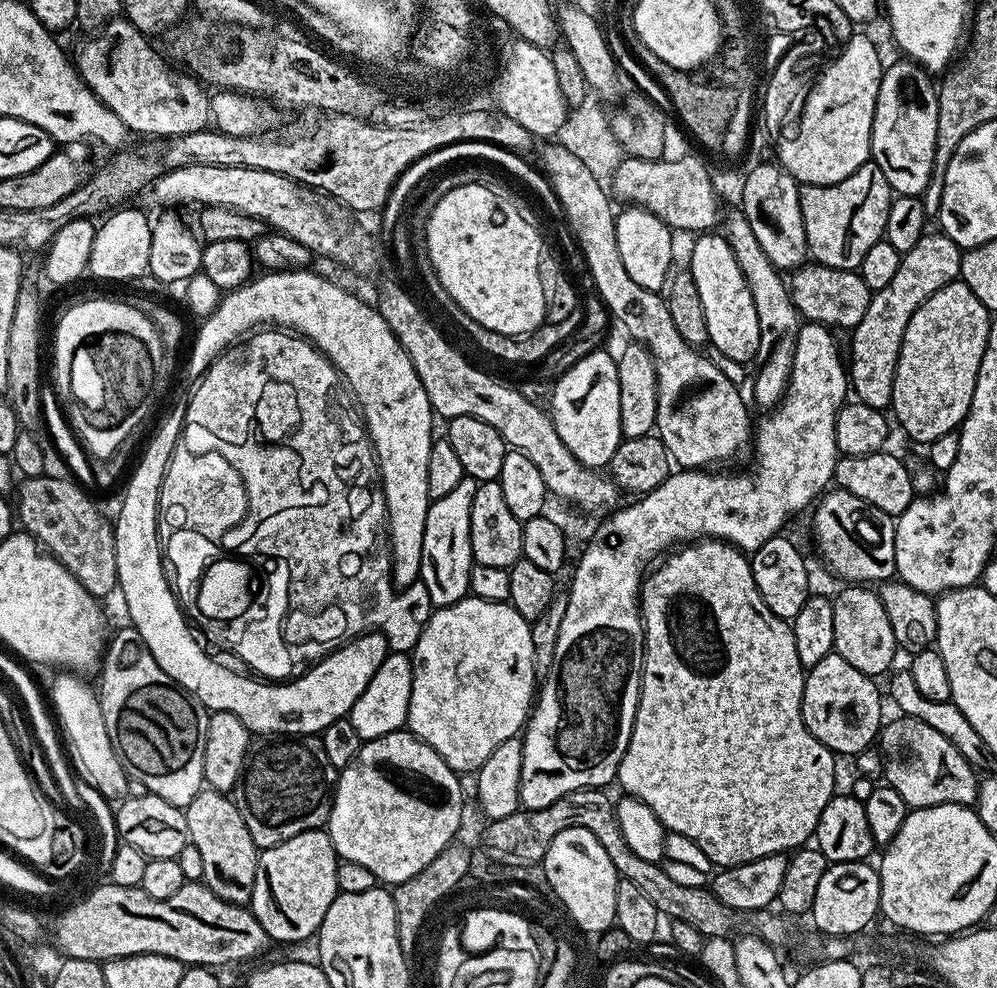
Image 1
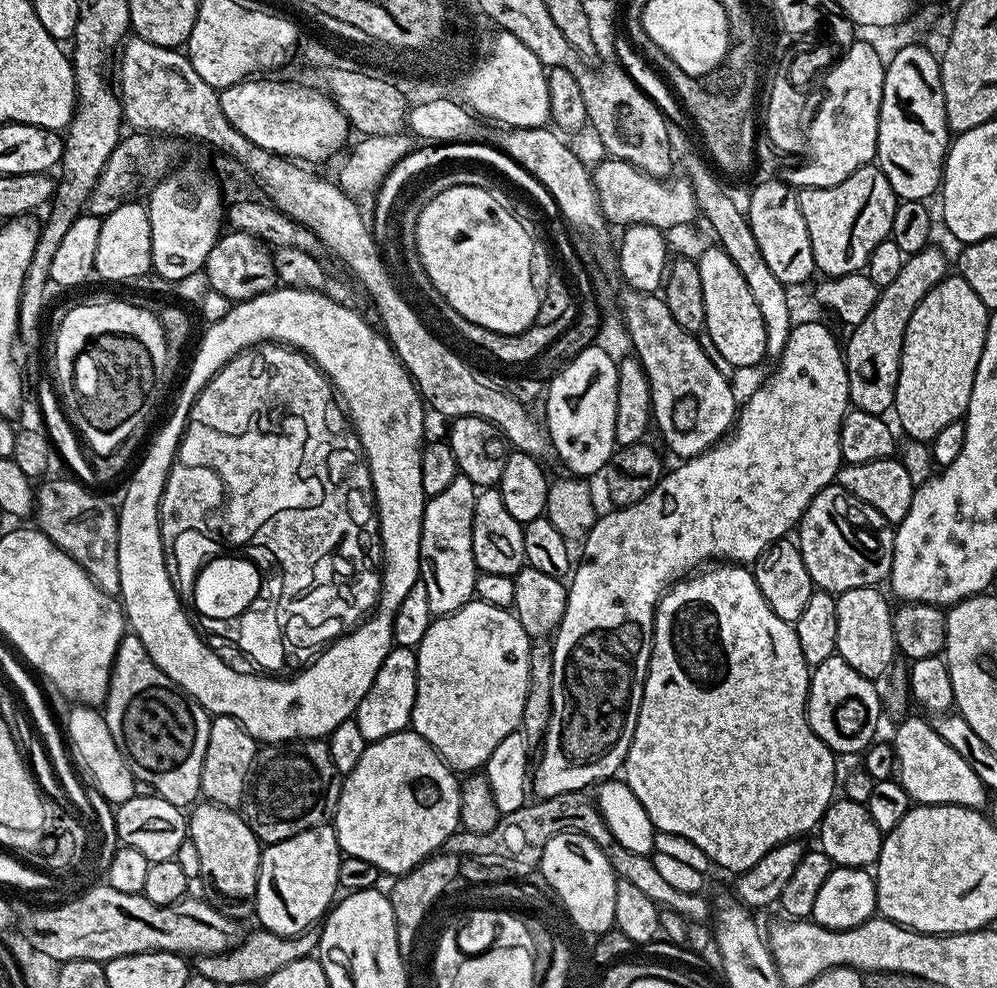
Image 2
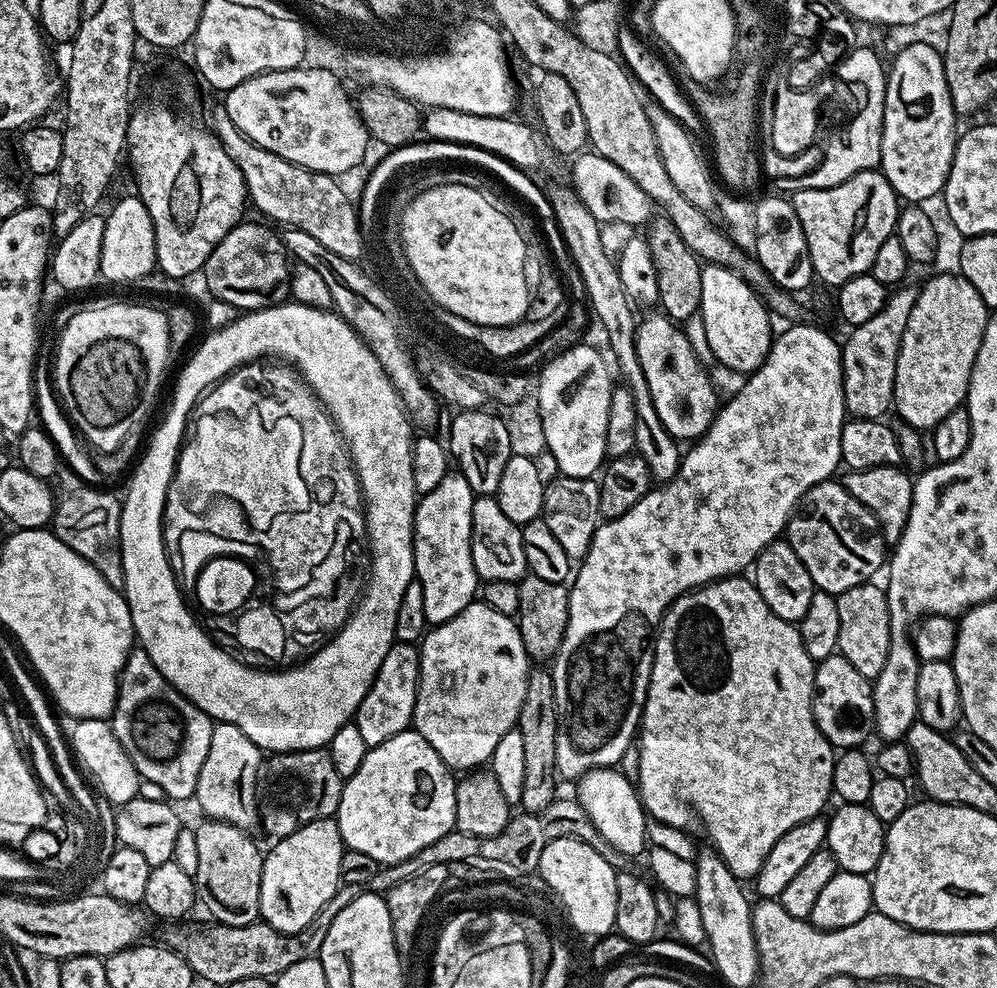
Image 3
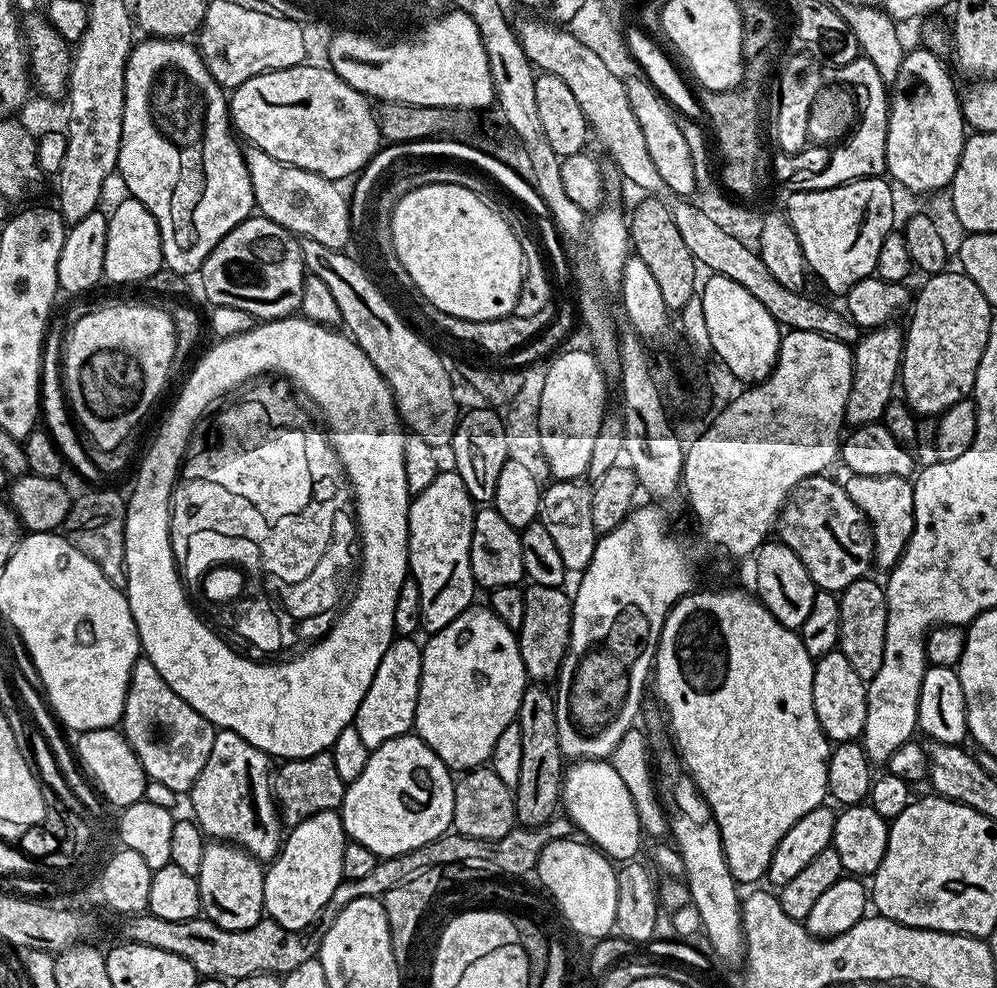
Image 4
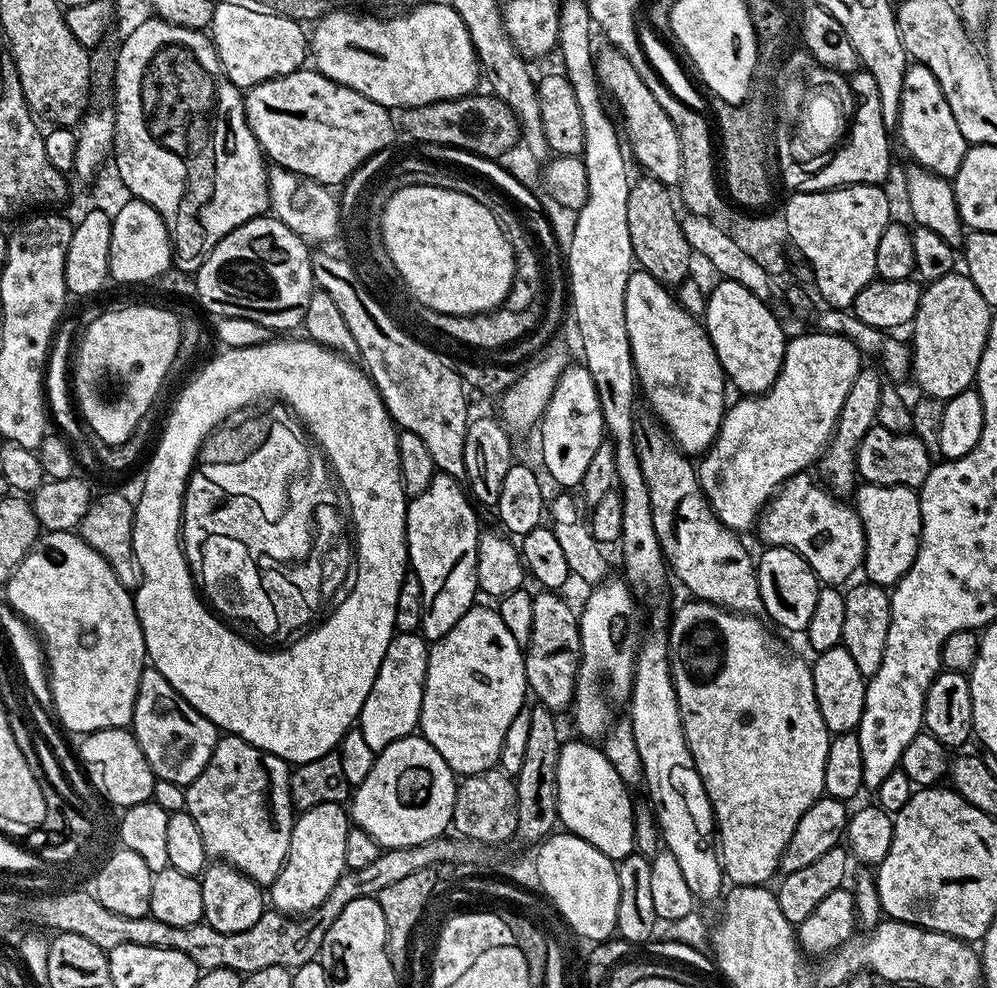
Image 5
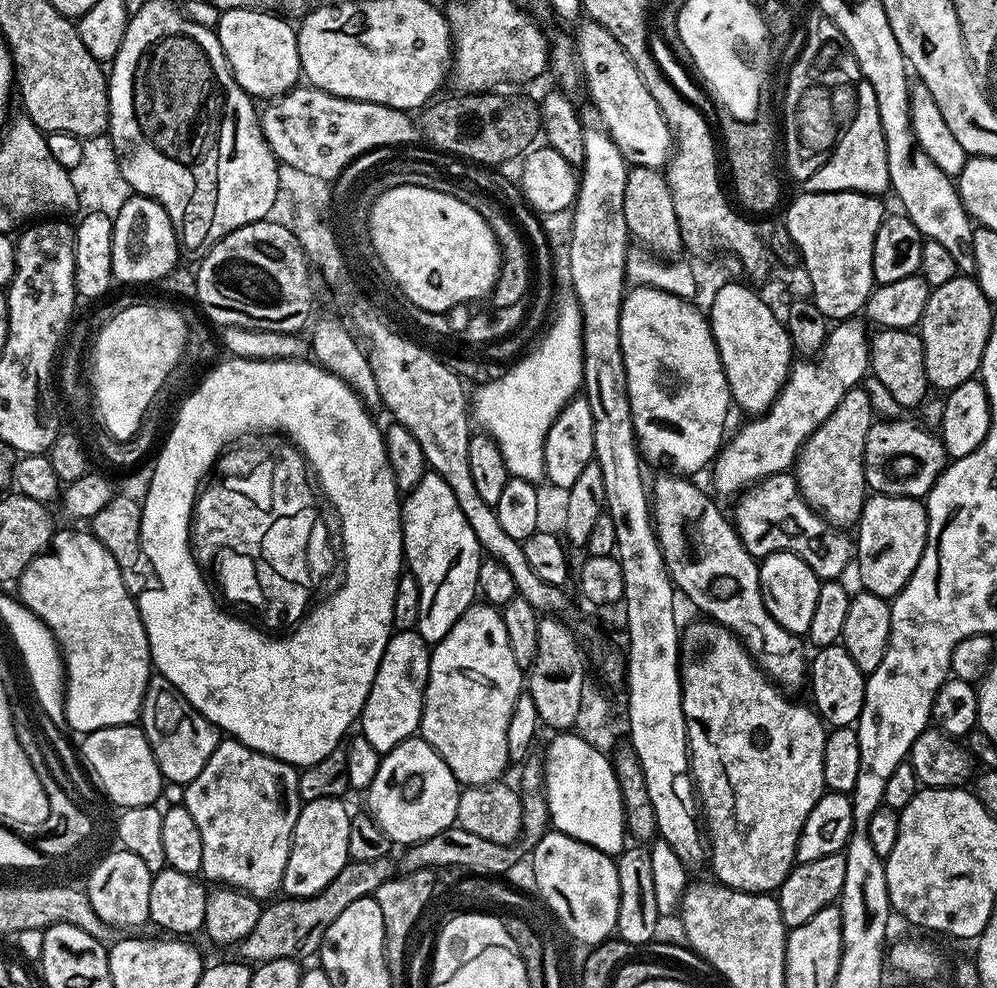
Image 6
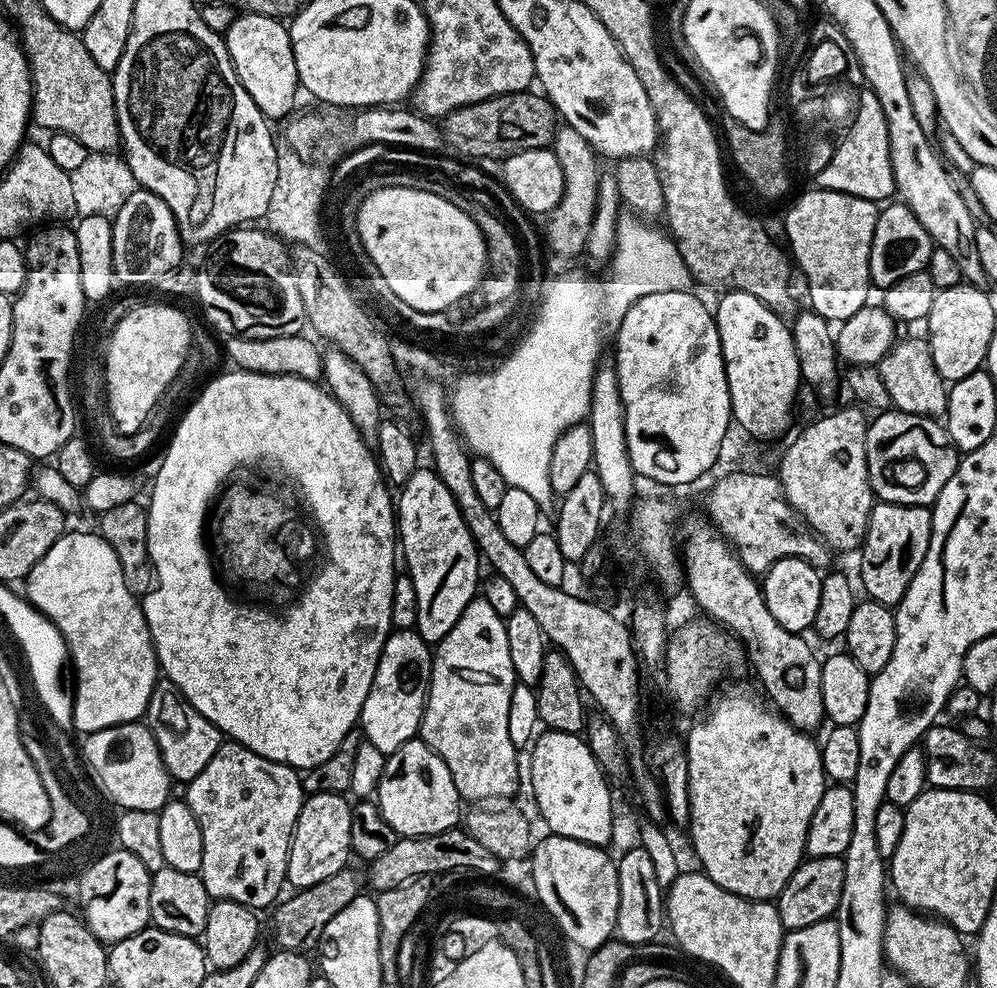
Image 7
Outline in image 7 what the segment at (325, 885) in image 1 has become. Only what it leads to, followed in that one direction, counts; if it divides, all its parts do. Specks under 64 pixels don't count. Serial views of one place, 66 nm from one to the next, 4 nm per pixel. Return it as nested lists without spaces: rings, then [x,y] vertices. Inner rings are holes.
[[[311,794],[305,799],[296,828],[292,831],[292,849],[288,851],[287,883],[293,889],[314,886],[322,882],[322,878],[330,878],[330,874],[338,874],[338,870],[346,867],[352,852],[351,813],[352,804],[344,794]]]

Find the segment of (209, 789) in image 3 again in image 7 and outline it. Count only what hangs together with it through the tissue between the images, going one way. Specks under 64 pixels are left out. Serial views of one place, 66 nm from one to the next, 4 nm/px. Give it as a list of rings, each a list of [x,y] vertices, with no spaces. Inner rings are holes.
[[[224,742],[221,743],[220,748],[214,754],[214,758],[210,758],[210,762],[206,762],[206,770],[202,770],[202,774],[198,774],[198,778],[187,781],[187,783],[188,794],[186,799],[188,805],[190,810],[194,810],[194,818],[198,818],[198,826],[202,826],[202,866],[198,875],[200,881],[206,886],[209,897],[213,901],[229,900],[230,902],[238,902],[242,906],[253,910],[268,907],[268,909],[271,909],[281,899],[282,893],[280,891],[286,888],[288,851],[292,849],[292,831],[296,828],[298,814],[302,810],[306,799],[301,773],[297,769],[291,768],[289,764],[279,764],[273,760],[267,760],[262,754],[258,754],[246,746],[235,742]]]

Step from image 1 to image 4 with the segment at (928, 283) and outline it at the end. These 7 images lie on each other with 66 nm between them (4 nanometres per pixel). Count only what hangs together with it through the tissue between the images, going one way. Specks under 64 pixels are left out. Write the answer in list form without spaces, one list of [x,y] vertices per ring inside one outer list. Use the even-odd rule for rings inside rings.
[[[889,322],[880,328],[865,331],[860,340],[852,348],[852,385],[850,386],[850,398],[846,402],[844,419],[849,425],[875,424],[883,418],[883,412],[888,403],[894,399],[894,393],[898,388],[900,374],[900,355],[904,352],[904,332],[895,328],[895,323]]]

